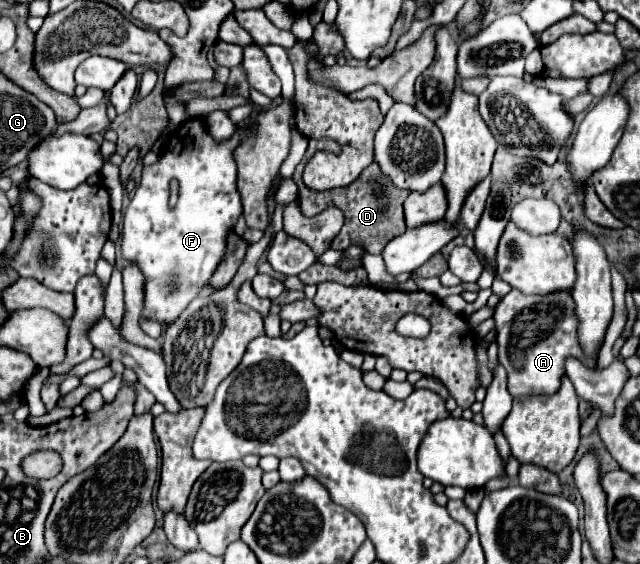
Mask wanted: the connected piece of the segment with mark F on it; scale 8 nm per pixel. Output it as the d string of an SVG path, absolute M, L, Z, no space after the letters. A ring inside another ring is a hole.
M190 118L178 126L174 136L168 140L166 152L152 166L142 168L140 184L136 194L130 200L124 212L122 224L122 256L136 264L144 274L144 308L142 318L156 320L164 326L170 326L180 318L184 308L198 296L198 292L208 286L212 272L222 264L226 256L226 242L230 230L236 226L242 214L242 202L236 188L236 160L234 150L256 132L256 120L250 120L246 126L238 126L232 138L216 142L206 130L202 118ZM176 178L180 182L180 196L174 208L168 204L168 184Z

